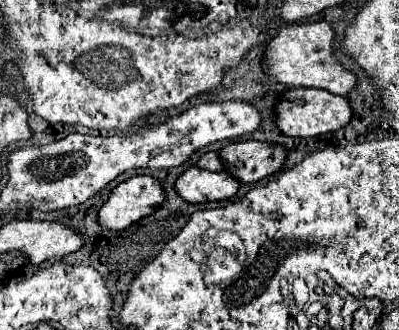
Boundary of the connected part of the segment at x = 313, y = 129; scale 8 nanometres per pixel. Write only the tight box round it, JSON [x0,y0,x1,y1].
[276,87,352,137]

